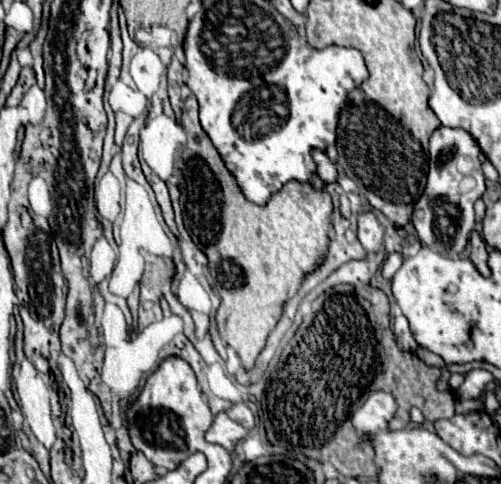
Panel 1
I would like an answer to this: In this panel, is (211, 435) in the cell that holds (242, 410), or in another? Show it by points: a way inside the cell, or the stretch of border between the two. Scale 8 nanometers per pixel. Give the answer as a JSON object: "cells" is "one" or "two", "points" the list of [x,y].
{"cells":"two","points":[[226,411],[226,414],[232,420],[235,420],[238,424],[241,424],[242,426],[244,426],[244,428],[247,428],[251,433]]}

